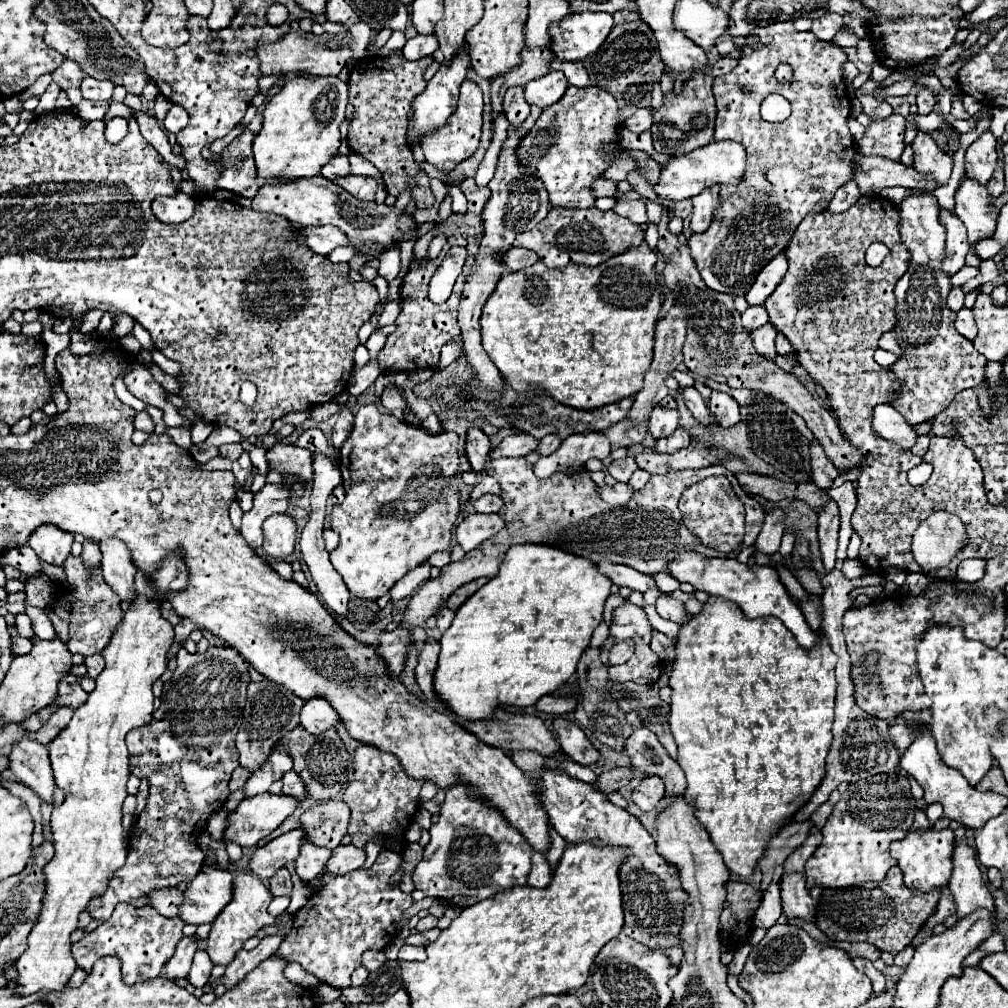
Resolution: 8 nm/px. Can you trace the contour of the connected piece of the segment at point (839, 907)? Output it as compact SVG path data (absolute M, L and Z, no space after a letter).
M891 867L885 879L879 883L823 889L823 895L819 897L819 903L815 907L815 925L831 941L867 941L873 943L879 951L889 951L891 955L897 955L913 941L921 925L935 913L937 901L939 891L921 893L905 887L901 869Z

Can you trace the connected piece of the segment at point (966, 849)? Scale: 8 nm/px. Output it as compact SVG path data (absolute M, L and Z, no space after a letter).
M955 843L953 875L949 881L949 889L955 897L957 917L965 917L973 913L973 909L977 907L995 911L989 885L983 881L983 875L975 859L975 849L967 843Z

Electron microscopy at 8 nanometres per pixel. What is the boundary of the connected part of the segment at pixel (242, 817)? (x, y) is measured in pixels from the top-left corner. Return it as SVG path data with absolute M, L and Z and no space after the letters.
M261 793L249 797L229 815L223 837L241 847L255 847L257 841L275 831L297 805L299 801L285 795Z

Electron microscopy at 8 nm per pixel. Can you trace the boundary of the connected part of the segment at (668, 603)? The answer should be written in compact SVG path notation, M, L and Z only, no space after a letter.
M663 593L663 595L657 599L655 607L657 607L657 613L659 613L663 619L675 621L675 623L679 623L679 625L683 625L687 619L691 619L691 617L685 613L683 603L677 601L677 599L673 599L673 597L667 595L667 593Z

